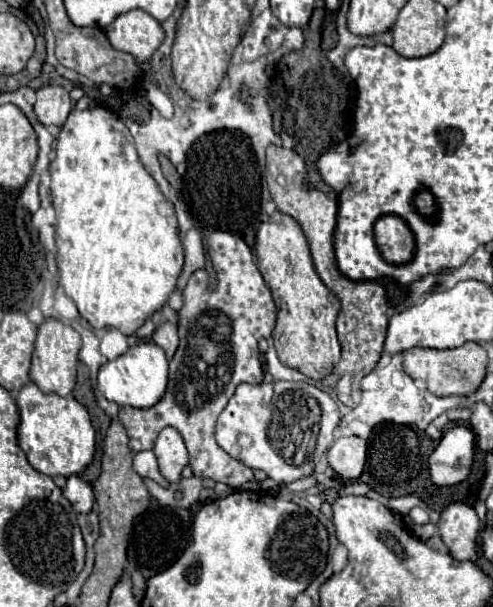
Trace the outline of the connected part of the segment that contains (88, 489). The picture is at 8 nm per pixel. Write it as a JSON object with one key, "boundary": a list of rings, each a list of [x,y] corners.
{"boundary":[[[78,476],[68,478],[68,484],[64,488],[64,496],[72,502],[76,512],[86,514],[94,506],[94,490],[92,490],[92,486],[88,482],[84,482],[82,478],[78,478]]]}

